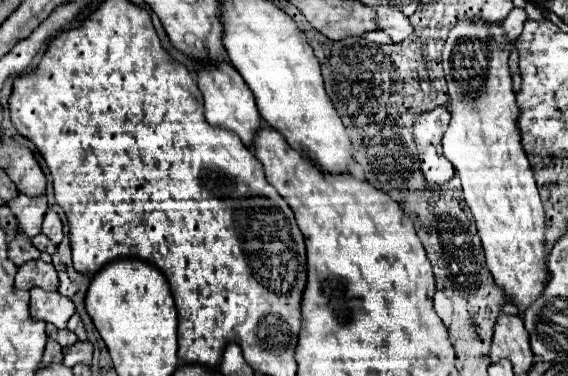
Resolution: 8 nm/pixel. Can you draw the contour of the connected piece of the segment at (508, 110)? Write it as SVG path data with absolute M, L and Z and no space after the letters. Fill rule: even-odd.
M481 18L465 20L449 32L443 48L443 68L449 84L451 120L443 134L443 154L461 178L465 202L473 212L477 232L483 242L487 268L493 274L495 284L505 290L505 294L519 308L519 314L523 314L533 304L533 300L541 296L545 284L551 278L551 272L545 264L545 208L541 204L527 154L521 148L519 132L515 128L519 108L515 104L515 92L507 66L511 50L513 42L505 40L501 26L485 24L485 20Z

